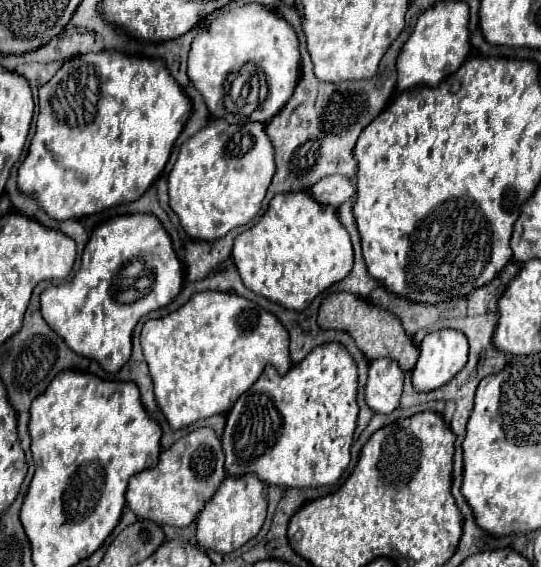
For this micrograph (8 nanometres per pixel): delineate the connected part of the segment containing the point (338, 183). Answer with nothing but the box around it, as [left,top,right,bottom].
[311,175,355,207]

